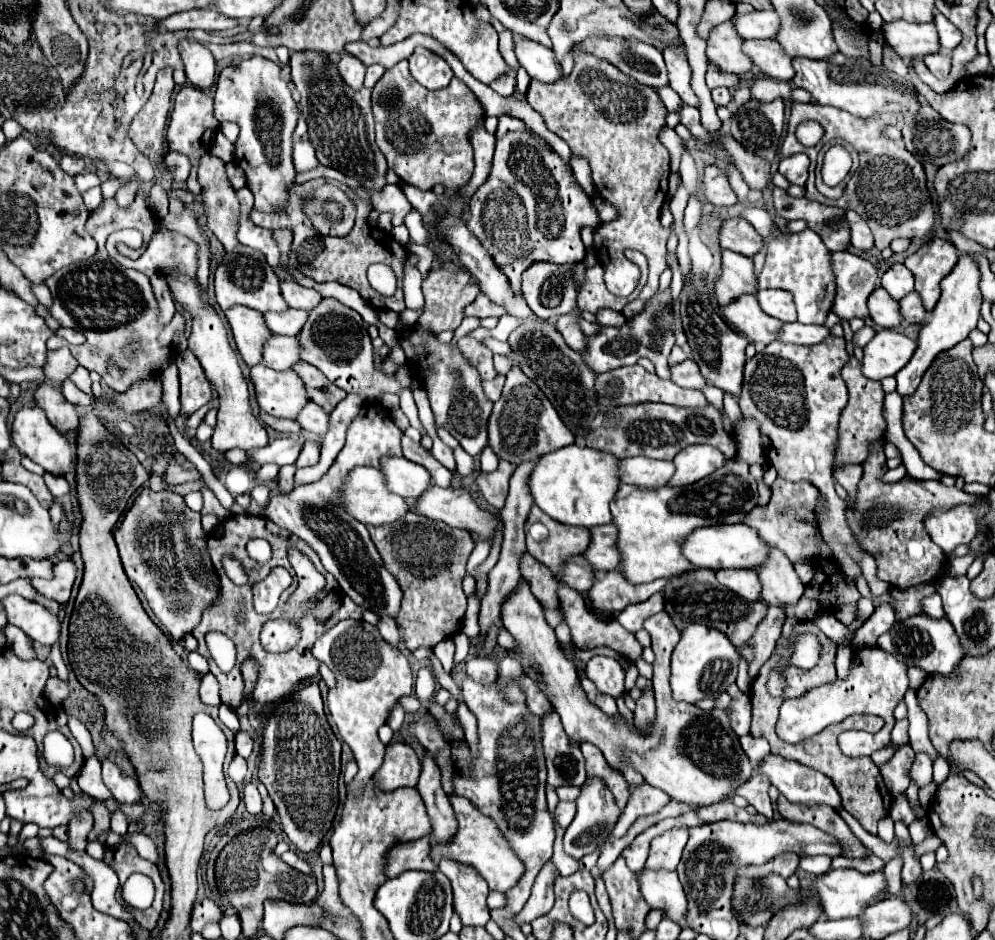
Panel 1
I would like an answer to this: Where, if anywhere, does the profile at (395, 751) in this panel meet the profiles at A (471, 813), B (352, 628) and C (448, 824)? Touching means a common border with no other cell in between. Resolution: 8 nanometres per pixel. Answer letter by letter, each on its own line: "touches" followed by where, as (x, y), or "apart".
A: apart
B: touches (381, 762)
C: touches (420, 771)

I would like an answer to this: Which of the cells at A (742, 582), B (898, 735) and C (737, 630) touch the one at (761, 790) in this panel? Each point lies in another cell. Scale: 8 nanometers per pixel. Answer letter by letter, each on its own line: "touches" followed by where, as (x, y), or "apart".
A: apart
B: apart
C: apart

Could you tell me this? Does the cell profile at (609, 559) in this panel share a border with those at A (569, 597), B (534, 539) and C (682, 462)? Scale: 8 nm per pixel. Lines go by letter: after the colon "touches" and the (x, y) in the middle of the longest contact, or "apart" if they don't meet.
A: apart
B: touches (588, 543)
C: apart

